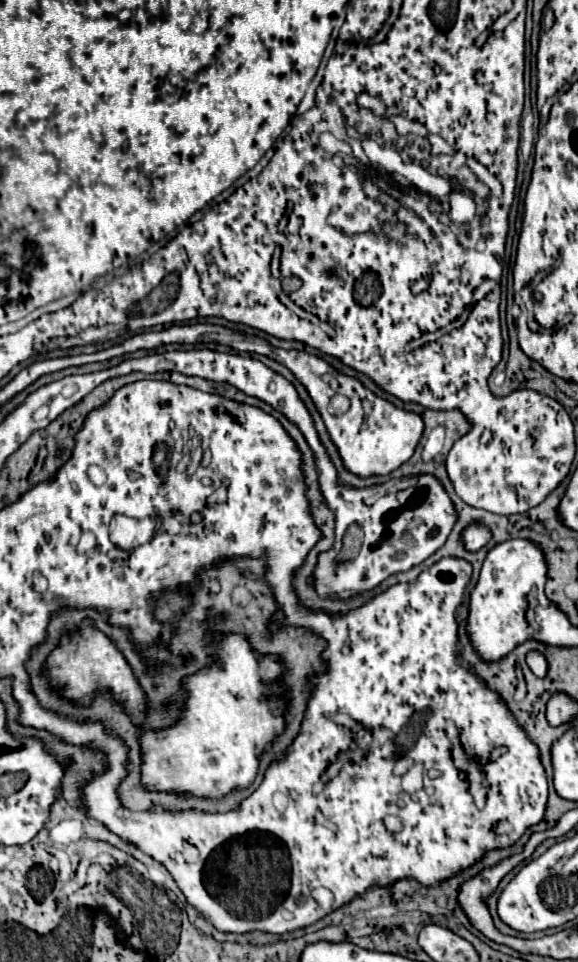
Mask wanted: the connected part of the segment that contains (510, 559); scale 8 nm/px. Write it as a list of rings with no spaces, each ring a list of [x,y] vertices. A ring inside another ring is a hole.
[[[508,539],[504,541],[504,549],[498,549],[498,555],[488,555],[488,565],[482,567],[478,585],[470,593],[470,615],[466,627],[478,655],[484,661],[500,659],[502,655],[510,653],[516,645],[520,645],[534,633],[530,625],[524,625],[526,611],[530,607],[528,597],[530,595],[544,597],[542,585],[546,583],[546,573],[548,569],[546,569],[546,559],[542,557],[542,549],[538,549],[538,545],[528,539]],[[512,603],[516,605],[516,611],[510,611]]]

